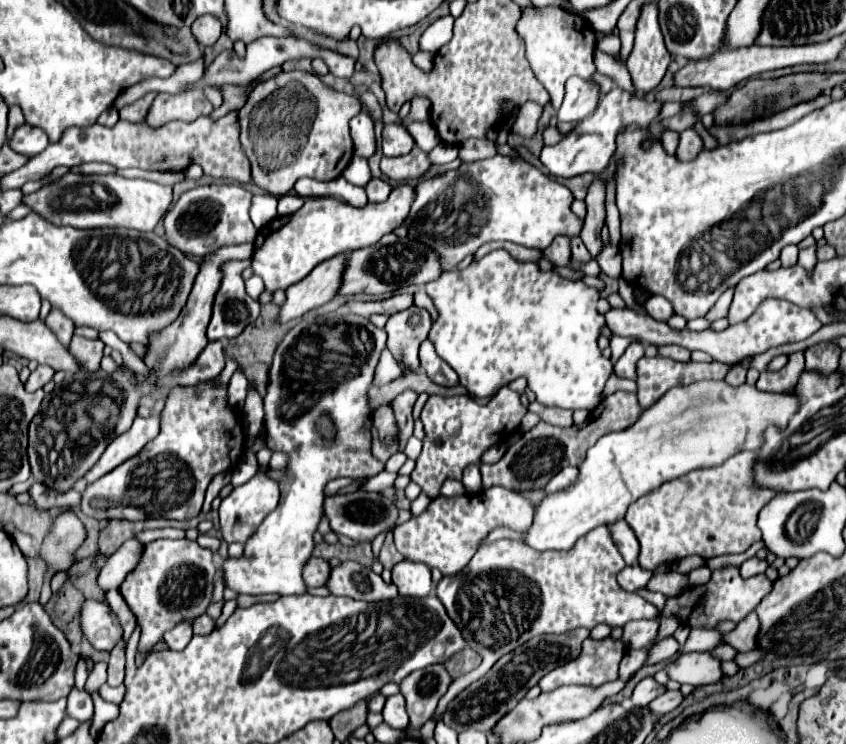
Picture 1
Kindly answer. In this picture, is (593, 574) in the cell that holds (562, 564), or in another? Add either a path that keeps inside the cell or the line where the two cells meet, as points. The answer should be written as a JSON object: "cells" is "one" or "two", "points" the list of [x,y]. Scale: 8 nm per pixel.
{"cells":"one","points":[[577,567]]}

